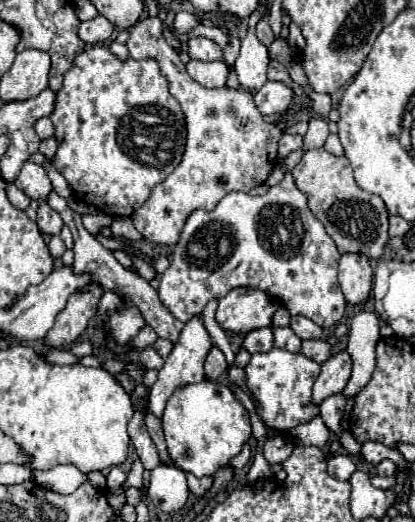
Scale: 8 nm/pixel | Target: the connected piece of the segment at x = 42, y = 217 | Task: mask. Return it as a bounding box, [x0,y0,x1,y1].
[37,200,63,234]

